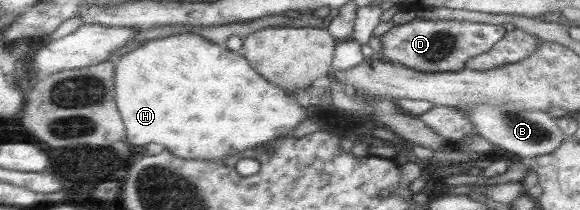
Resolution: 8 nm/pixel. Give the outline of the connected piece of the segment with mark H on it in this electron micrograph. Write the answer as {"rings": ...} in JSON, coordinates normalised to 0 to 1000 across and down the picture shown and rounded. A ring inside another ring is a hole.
{"rings":[[[303,152],[284,157],[271,176],[257,176],[240,195],[234,214],[217,229],[207,252],[207,290],[197,310],[197,490],[200,519],[214,586],[214,633],[217,633],[217,671],[224,690],[252,690],[252,681],[272,681],[279,700],[286,700],[290,729],[310,748],[310,757],[352,757],[355,767],[369,767],[390,738],[403,738],[424,710],[441,710],[441,700],[466,710],[459,690],[466,690],[466,671],[479,662],[479,652],[495,652],[503,614],[521,586],[531,548],[528,514],[514,500],[509,448],[497,448],[490,429],[469,390],[459,386],[455,367],[441,348],[440,329],[428,305],[414,257],[403,252],[390,233],[383,210],[372,210],[338,162]]]}

